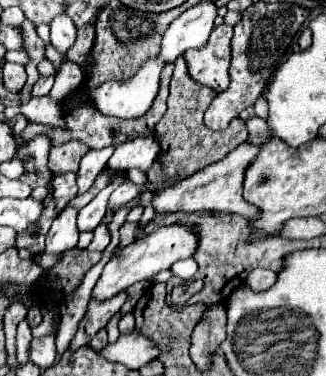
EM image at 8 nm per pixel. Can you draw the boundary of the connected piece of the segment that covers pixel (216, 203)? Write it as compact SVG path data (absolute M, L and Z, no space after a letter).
M250 143L238 145L228 157L224 157L218 163L212 163L204 167L202 171L194 173L192 177L184 179L182 183L168 187L160 193L154 195L152 207L154 213L176 213L176 211L228 211L228 213L238 213L246 219L254 219L258 215L258 209L254 205L248 205L242 199L242 181L244 181L244 171L248 163L256 157L260 147L254 147Z

